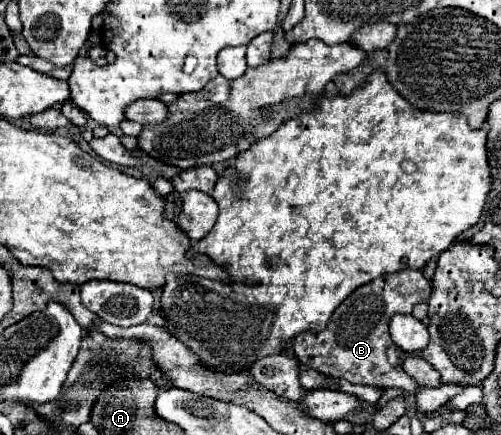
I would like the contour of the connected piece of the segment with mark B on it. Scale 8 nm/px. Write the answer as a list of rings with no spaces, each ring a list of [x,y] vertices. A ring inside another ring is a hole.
[[[397,271],[395,275],[381,275],[367,285],[361,285],[349,295],[337,311],[333,311],[327,327],[319,333],[307,331],[293,339],[295,357],[325,375],[345,379],[359,385],[399,387],[407,393],[417,393],[417,383],[403,371],[401,359],[407,355],[389,337],[389,319],[395,313],[411,313],[411,309],[429,299],[431,283],[421,271]]]

